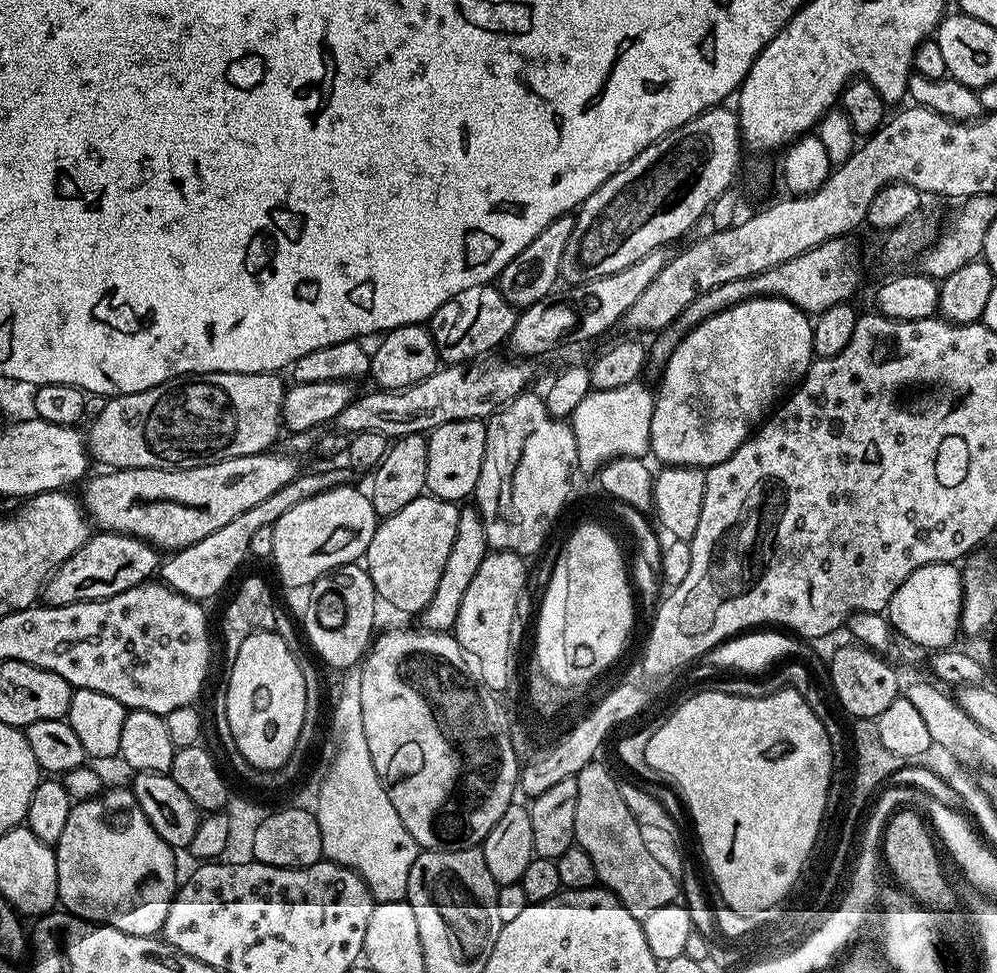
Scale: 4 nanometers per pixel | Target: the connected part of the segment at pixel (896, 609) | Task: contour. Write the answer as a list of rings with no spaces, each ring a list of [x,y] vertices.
[[[955,563],[927,564],[914,570],[914,574],[894,590],[894,598],[890,598],[886,609],[888,623],[899,635],[927,650],[951,649],[956,636],[961,635],[960,611],[964,591],[960,574],[961,569]]]

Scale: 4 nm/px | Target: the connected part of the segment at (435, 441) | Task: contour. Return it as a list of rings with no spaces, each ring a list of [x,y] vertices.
[[[463,420],[462,422],[446,422],[446,426],[438,426],[427,433],[428,449],[426,450],[426,489],[439,500],[464,502],[473,495],[478,482],[478,474],[482,470],[482,458],[486,454],[486,424],[483,420]]]

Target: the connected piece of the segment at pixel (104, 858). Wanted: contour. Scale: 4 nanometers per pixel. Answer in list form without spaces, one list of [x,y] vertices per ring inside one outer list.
[[[131,787],[108,788],[90,800],[73,803],[62,838],[58,838],[54,847],[58,862],[58,900],[72,915],[109,924],[135,936],[155,937],[163,929],[178,887],[177,853],[158,838],[154,826],[150,826],[146,814],[142,814],[142,806],[138,806]]]

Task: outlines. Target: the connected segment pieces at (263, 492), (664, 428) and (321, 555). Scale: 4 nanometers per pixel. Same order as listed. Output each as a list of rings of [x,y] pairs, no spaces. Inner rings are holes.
[[[276,450],[259,452],[253,456],[230,458],[222,462],[214,462],[197,468],[121,468],[105,471],[84,483],[82,506],[93,525],[99,531],[116,532],[127,536],[137,536],[145,540],[157,550],[179,550],[206,538],[206,534],[214,534],[214,530],[222,530],[226,522],[234,522],[238,514],[246,514],[250,506],[258,506],[258,502],[270,498],[282,490],[288,482],[302,472],[296,465],[297,457],[292,454],[279,456]]]
[[[757,296],[755,300],[743,300],[733,308],[715,312],[687,332],[674,350],[670,366],[663,369],[660,392],[655,393],[649,436],[651,455],[656,455],[664,466],[705,470],[730,459],[734,450],[738,450],[765,419],[769,409],[804,379],[814,359],[812,325],[809,313],[790,301]]]
[[[356,486],[314,494],[314,498],[298,502],[294,510],[286,510],[272,525],[271,563],[276,563],[276,572],[286,587],[307,589],[330,570],[359,561],[368,551],[377,523],[371,499]]]

